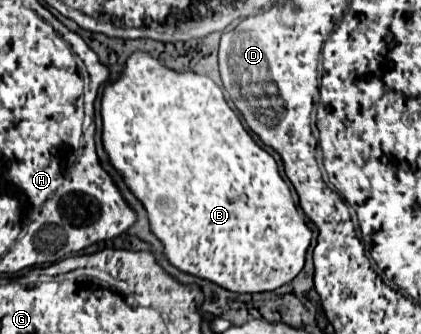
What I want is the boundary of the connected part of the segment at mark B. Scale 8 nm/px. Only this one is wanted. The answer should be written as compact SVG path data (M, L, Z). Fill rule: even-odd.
M133 52L121 76L103 90L103 148L111 166L145 206L149 230L161 240L163 256L171 266L229 292L275 290L303 270L313 232L295 206L289 184L279 176L275 158L243 128L225 102L231 96L223 87L195 72L175 72L149 52Z

